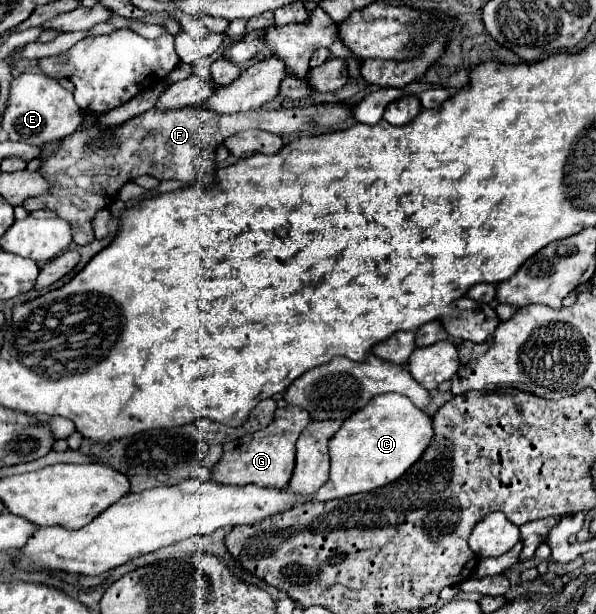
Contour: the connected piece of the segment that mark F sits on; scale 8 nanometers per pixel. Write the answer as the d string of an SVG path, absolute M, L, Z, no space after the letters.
M334 103L306 107L306 109L276 109L264 111L254 109L236 115L216 115L204 107L184 107L178 111L146 111L128 123L112 129L104 129L98 123L84 131L64 137L58 153L44 159L40 173L52 183L46 195L32 197L24 201L26 211L50 209L56 211L60 219L66 219L74 227L74 243L88 245L94 241L92 219L94 213L104 207L104 193L116 197L120 187L134 181L140 175L152 175L158 181L176 179L184 185L202 183L204 187L214 187L216 183L216 147L224 139L236 135L242 129L262 129L276 135L288 135L302 127L302 123L316 121L318 125L334 125L346 121L350 109Z

